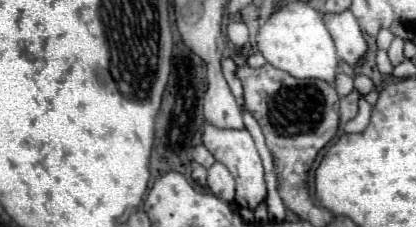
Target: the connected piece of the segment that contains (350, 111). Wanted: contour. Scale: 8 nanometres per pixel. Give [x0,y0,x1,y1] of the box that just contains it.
[340,91,362,123]

